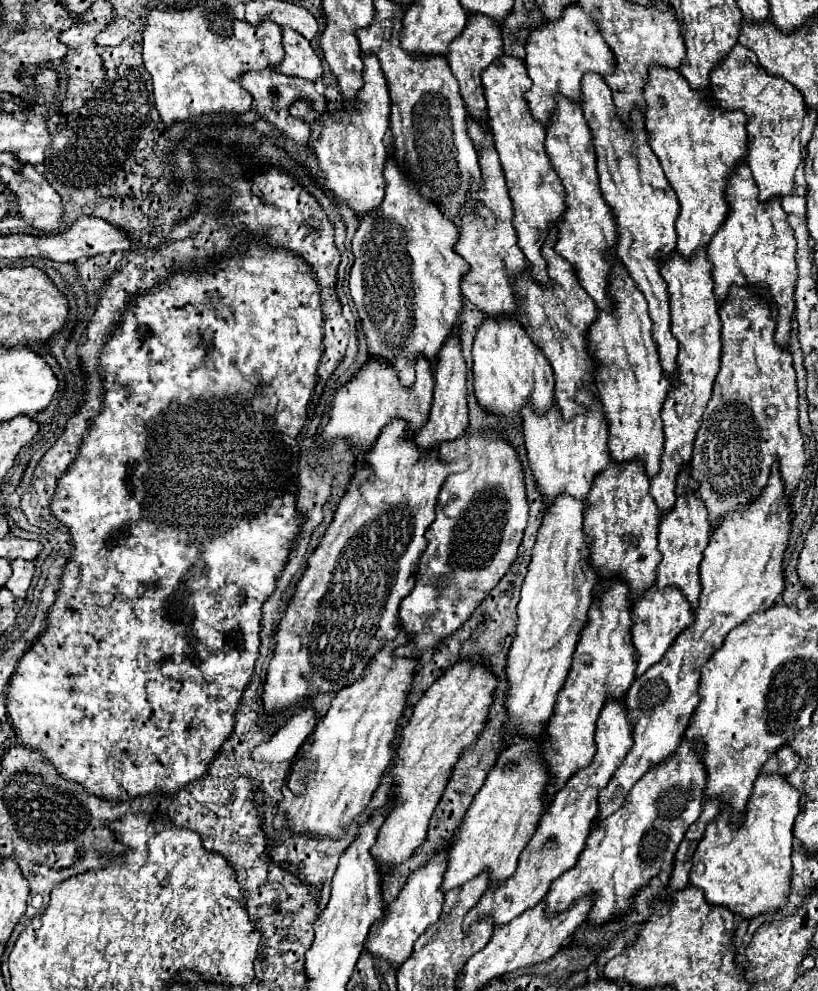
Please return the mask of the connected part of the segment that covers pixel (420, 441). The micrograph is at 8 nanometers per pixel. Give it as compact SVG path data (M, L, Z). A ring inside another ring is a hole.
M449 336L447 342L441 346L437 364L435 364L435 394L433 394L433 404L429 412L429 420L425 426L415 434L415 444L421 448L421 452L429 452L431 448L437 448L437 444L445 440L455 440L459 438L467 424L467 368L465 360L461 356L461 340L459 336Z

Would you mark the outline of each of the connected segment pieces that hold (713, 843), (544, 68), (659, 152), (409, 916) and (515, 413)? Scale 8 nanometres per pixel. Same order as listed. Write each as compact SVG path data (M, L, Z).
M761 774L755 780L755 792L747 802L745 820L733 828L729 806L721 808L707 826L695 854L689 882L703 890L709 904L727 906L731 912L753 918L779 910L789 894L793 822L799 814L801 792L785 776Z
M577 2L569 4L563 10L561 18L545 22L541 28L535 28L527 38L525 52L527 74L533 80L533 86L525 92L525 98L533 118L543 124L547 124L551 118L557 94L569 96L571 100L579 102L583 74L597 72L605 76L613 68L613 56L607 42L599 34L599 26Z
M659 64L649 66L649 78L643 90L647 100L647 114L645 114L645 128L649 134L649 146L653 154L659 158L659 164L675 190L681 210L675 222L677 228L677 252L683 256L691 256L697 248L709 244L711 236L723 224L729 206L725 200L725 186L731 170L747 158L747 130L741 110L723 110L709 90L693 90L687 80L679 74L679 70L665 68Z
M439 848L429 858L429 862L425 866L421 866L409 874L399 896L385 908L383 918L371 926L365 948L373 956L389 960L395 968L411 956L415 940L427 930L427 926L431 926L431 924L435 924L435 920L439 920L439 914L443 908L441 884L443 884L443 872L445 870L447 870L447 848Z
M489 316L483 320L473 342L473 386L475 396L487 410L521 424L521 408L531 402L535 412L543 414L553 404L553 372L541 348L531 342L517 318Z

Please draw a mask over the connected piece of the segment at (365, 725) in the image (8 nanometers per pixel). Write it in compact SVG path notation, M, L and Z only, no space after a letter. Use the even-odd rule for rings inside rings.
M399 628L399 636L385 640L383 648L369 660L363 678L337 692L329 712L317 722L313 734L295 756L291 774L281 790L283 802L275 816L275 828L291 828L309 836L325 834L329 838L343 838L345 828L367 808L393 760L397 724L403 716L413 676L417 674L417 658L393 656L407 642L407 632Z

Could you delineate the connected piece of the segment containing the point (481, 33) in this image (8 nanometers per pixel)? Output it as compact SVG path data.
M469 16L461 36L457 36L453 40L453 44L449 46L449 54L447 54L451 72L453 72L455 80L459 82L459 90L461 90L461 96L465 100L467 110L469 110L471 118L479 120L483 126L487 126L487 122L485 122L487 104L485 104L485 96L483 96L483 88L481 88L481 72L495 58L499 58L499 54L503 54L501 30L499 30L499 24L487 16Z

